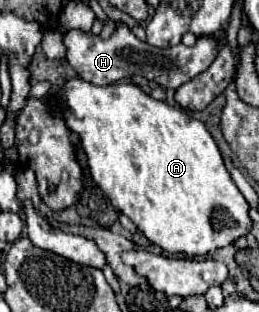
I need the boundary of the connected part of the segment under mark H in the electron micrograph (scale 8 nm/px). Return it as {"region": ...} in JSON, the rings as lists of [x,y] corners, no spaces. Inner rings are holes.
{"region":[[[118,23],[118,29],[106,41],[94,33],[70,29],[64,33],[64,47],[68,51],[66,59],[76,69],[78,77],[92,85],[112,85],[122,77],[142,75],[150,81],[156,81],[164,89],[168,87],[178,89],[180,85],[184,85],[186,81],[194,79],[196,75],[204,73],[210,67],[210,63],[218,57],[220,39],[216,35],[210,35],[210,37],[198,37],[192,47],[178,43],[168,49],[158,49],[136,39],[124,23]]]}

